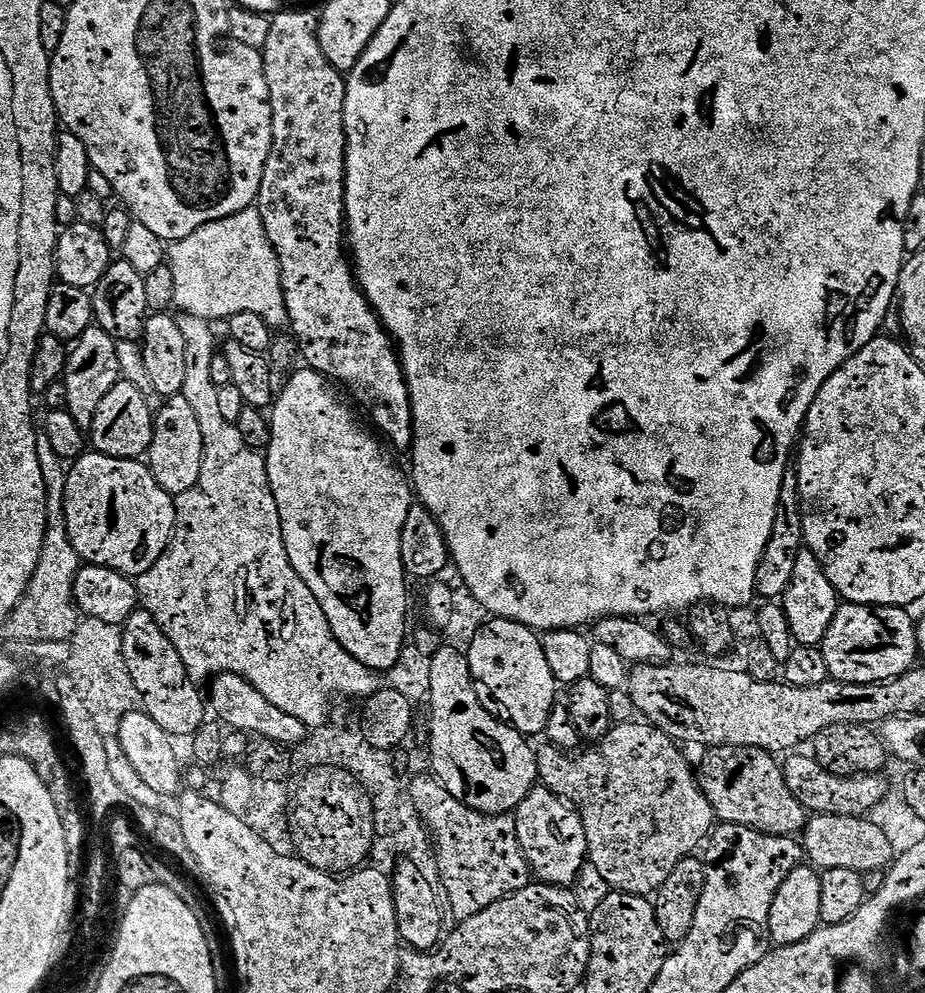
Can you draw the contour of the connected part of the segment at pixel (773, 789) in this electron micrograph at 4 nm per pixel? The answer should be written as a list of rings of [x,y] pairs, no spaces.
[[[709,745],[701,752],[698,766],[694,768],[697,788],[721,823],[745,825],[769,836],[787,837],[799,829],[803,809],[789,795],[783,783],[770,784],[774,760],[767,749]]]

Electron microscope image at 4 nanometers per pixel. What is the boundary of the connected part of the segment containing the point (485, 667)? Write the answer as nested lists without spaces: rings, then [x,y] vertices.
[[[492,618],[489,621],[468,644],[468,672],[492,695],[493,702],[500,707],[499,715],[517,732],[532,736],[544,728],[543,720],[548,714],[544,703],[548,700],[548,687],[554,684],[552,673],[544,662],[533,629],[513,620]]]

